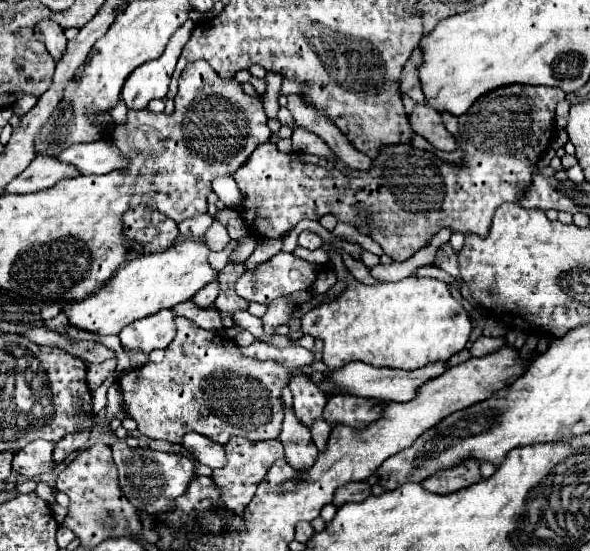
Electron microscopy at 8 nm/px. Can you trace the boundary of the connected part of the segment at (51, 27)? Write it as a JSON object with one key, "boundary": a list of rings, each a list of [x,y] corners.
{"boundary":[[[40,22],[34,28],[34,34],[40,42],[46,44],[48,52],[52,54],[54,60],[60,60],[64,48],[66,48],[66,38],[64,38],[64,30],[56,24],[56,22]]]}

